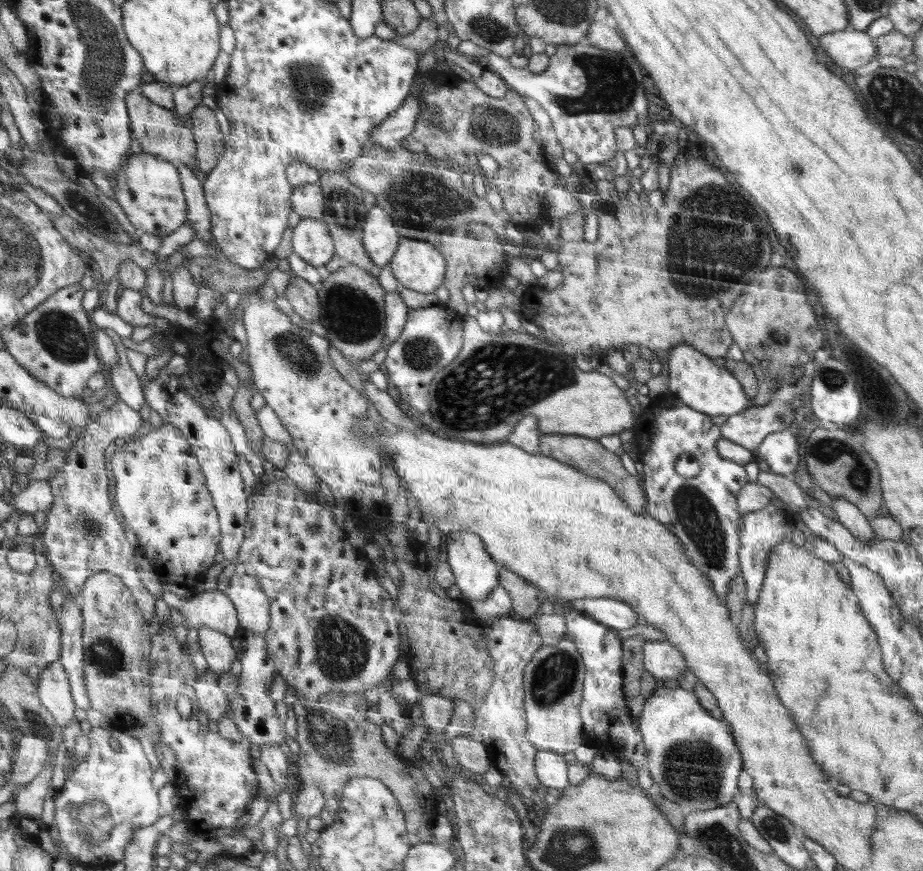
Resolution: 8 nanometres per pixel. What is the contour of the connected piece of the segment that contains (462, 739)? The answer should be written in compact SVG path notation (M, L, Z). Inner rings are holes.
M459 736L451 741L455 758L460 761L464 770L468 770L477 777L482 777L491 766L489 756L482 742L472 740L470 736Z

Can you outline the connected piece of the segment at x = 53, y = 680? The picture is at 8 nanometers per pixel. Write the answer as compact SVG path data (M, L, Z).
M56 661L43 672L39 682L42 703L56 717L58 725L66 728L76 720L78 710L65 666Z

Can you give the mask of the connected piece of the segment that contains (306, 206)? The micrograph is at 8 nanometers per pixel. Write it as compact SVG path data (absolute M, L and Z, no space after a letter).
M318 180L314 184L296 187L290 199L295 208L296 219L302 217L323 219L326 212L326 198Z

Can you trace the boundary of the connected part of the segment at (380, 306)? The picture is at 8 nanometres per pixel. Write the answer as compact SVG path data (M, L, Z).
M345 264L330 274L324 274L322 284L316 289L320 306L319 323L328 332L326 339L356 370L360 361L371 359L381 348L386 319L384 289L377 277L353 264Z

